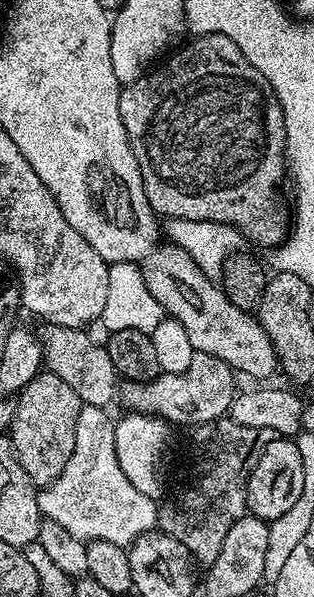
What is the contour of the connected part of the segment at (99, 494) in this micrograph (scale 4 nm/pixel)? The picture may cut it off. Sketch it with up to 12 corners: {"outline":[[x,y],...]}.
{"outline":[[83,406],[68,465],[38,492],[43,516],[129,548],[159,504],[124,475],[115,420]]}

